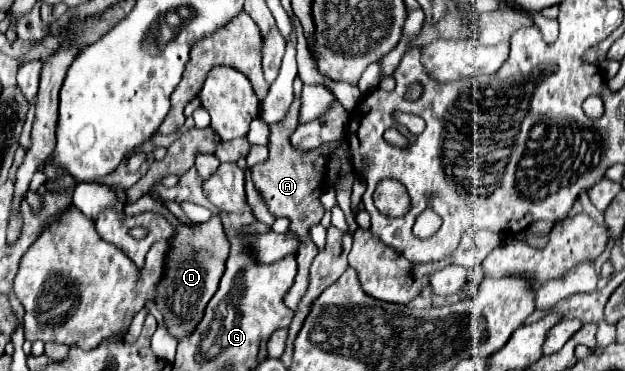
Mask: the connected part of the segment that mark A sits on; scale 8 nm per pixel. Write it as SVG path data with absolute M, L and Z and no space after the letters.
M294 96L294 100L288 111L288 115L270 125L270 157L266 163L260 163L256 167L250 169L252 173L252 183L258 189L258 193L262 195L268 211L274 217L286 217L290 219L290 227L288 231L292 231L298 239L298 251L296 251L296 261L298 261L298 272L290 291L284 297L285 305L288 305L292 311L296 311L300 299L303 297L308 287L308 269L312 265L312 259L316 257L318 249L314 245L314 241L310 239L310 229L314 225L320 223L322 215L324 215L324 207L320 203L320 195L328 189L326 183L326 165L328 165L328 157L332 151L332 145L322 145L318 149L312 151L296 151L290 143L290 135L298 126L299 112L301 101Z

